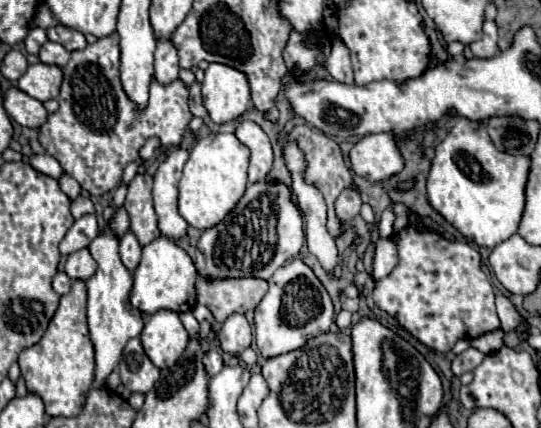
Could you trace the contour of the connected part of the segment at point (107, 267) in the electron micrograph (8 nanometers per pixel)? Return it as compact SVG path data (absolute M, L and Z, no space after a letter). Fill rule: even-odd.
M105 228L103 234L99 234L91 244L89 244L91 256L97 260L97 272L87 280L87 326L89 326L89 338L95 348L95 388L107 388L107 376L115 370L119 364L123 346L127 344L129 338L139 336L143 330L143 316L137 308L131 306L129 302L129 290L133 288L133 276L131 272L121 264L119 258L119 242L115 234Z

